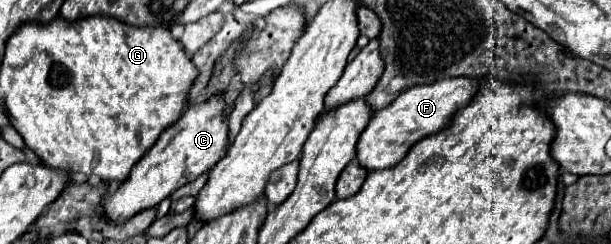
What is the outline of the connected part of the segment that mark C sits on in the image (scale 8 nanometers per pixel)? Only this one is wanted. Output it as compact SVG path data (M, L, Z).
M225 93L211 95L205 103L191 105L181 115L181 119L171 125L151 147L151 151L135 165L127 183L121 183L115 193L103 197L103 211L111 221L123 223L131 215L157 207L165 197L169 197L175 189L195 181L199 175L207 173L221 161L229 147L229 113L225 113Z

